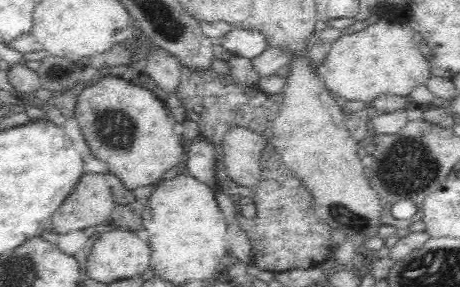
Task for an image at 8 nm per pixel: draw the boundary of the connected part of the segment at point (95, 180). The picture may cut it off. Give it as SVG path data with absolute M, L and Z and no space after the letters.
M82 172L70 195L54 213L51 228L57 233L69 233L106 224L115 205L105 174Z

